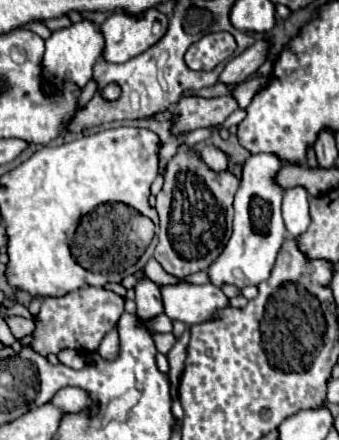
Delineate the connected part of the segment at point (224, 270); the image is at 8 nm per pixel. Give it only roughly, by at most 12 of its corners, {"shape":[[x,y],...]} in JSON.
{"shape":[[251,155],[209,283],[259,285],[285,241],[281,161]]}

